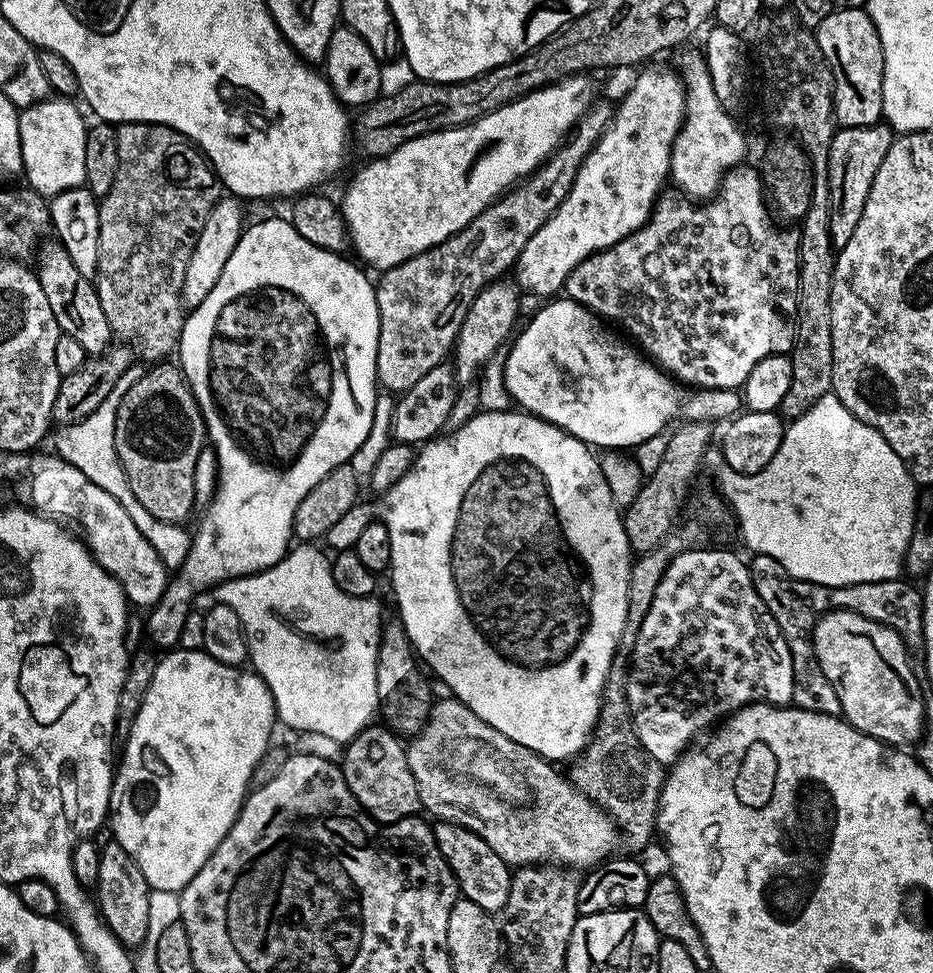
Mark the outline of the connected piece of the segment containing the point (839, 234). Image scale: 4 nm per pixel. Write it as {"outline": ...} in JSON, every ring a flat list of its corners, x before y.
{"outline":[[887,123,853,128,837,127,828,147,828,189,830,190,830,238,832,247,839,250,850,242,862,210,866,210,866,198,870,198,870,186,874,186,874,174,882,166,882,158,890,150,894,133]]}

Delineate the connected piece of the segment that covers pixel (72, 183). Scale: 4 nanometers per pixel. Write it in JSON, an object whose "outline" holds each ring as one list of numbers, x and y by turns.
{"outline":[[49,98,23,109,19,116,23,175,27,185,51,198,64,190,83,187,86,174,84,125,75,106,66,98]]}

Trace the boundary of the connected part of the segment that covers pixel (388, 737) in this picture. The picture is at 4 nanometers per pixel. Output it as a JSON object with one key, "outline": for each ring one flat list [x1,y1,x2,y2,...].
{"outline":[[387,726,363,728,342,752,344,781,360,807,380,824,415,817,422,805,414,774,410,770,405,741]]}

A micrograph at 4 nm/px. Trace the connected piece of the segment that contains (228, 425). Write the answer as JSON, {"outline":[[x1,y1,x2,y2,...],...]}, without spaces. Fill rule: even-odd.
{"outline":[[287,219,282,220,264,220,261,224,250,223,243,229,239,242,234,246,233,253,230,254,229,261,226,262,225,269,222,270,221,277,218,278,218,282,214,284,214,288,210,290,210,294,203,299,202,304,197,308,191,309,187,313,184,329,180,332,180,342,178,345,178,353,180,352,180,360,178,359,179,367,184,369,184,376,188,379,188,384,192,388,194,398,198,402,200,407,200,413,204,419,204,430,206,433,207,443,210,448,216,451,216,468,220,471,220,481,216,484,216,493,212,496,212,501,208,504,208,509,204,512,204,517,200,520,200,525,197,526,196,532,194,528,194,535,190,540,190,547,188,553,184,555,184,561,180,568,175,569,174,575,169,579,168,585,164,587,164,593,162,598,158,598,158,602,153,608,147,609,146,616,148,616,148,636,157,644,155,647,160,650,172,650,179,645,180,635,182,634,182,626,184,620,189,614,190,609,193,607,192,599,195,598,199,592,215,589,216,585,220,584,223,580,229,580,230,578,238,578,239,576,249,576,255,572,261,572,266,570,270,566,274,566,281,558,288,555,290,551,290,545,293,543,294,537,292,534,292,527,294,526,294,514,298,510,298,502,302,502,302,498,306,498,306,494,310,494,310,490,314,490,314,486,318,486,318,482,322,482,322,478,326,478,326,474,330,474,330,470,334,470,338,466,349,463,355,451,366,441,367,435,370,434,371,424,375,418,375,402,378,393,378,381,376,378,376,290,373,281,368,281,368,276,363,272,363,267,355,268,350,261,344,260,345,258,341,253,331,252,328,249,320,249,316,245,312,245,310,242,302,238,300,234,295,230,294,226,289,223]]}

